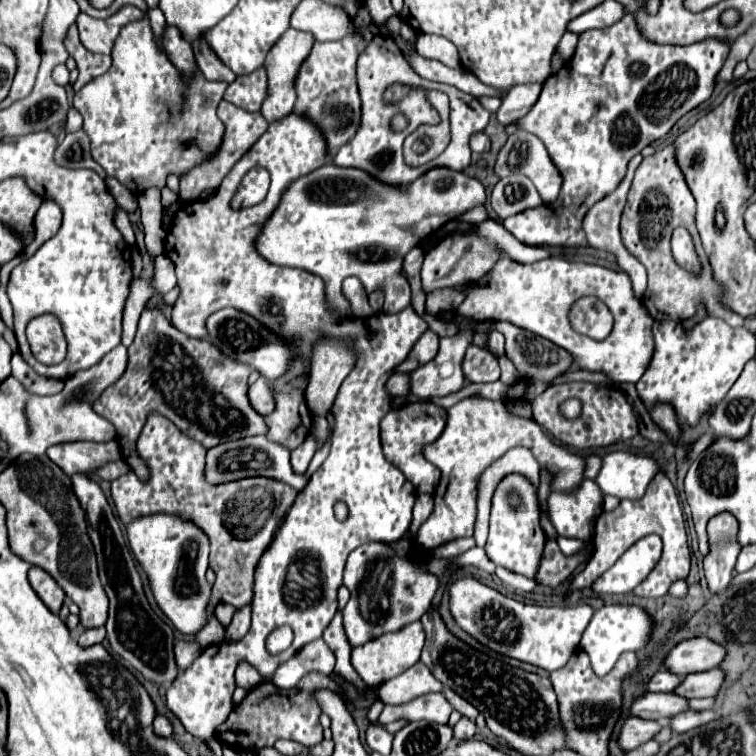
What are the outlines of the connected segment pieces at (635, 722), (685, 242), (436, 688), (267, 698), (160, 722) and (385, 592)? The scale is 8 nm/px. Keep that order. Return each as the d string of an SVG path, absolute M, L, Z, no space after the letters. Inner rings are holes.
M629 717L625 719L621 733L619 733L619 747L623 751L631 751L637 749L639 745L647 743L649 739L653 739L657 733L661 731L661 725L657 721L647 721L647 719L639 719L639 717Z
M679 227L673 231L671 251L673 251L677 265L681 265L685 271L689 271L693 275L699 275L699 269L701 269L699 257L695 253L695 247L693 247L693 241L691 241L691 235L687 229Z
M417 661L405 675L397 675L389 679L389 683L381 685L379 699L383 703L405 703L425 693L439 693L443 691L443 685L431 675L429 667L425 667L421 661Z
M309 673L295 689L279 689L273 683L261 683L259 687L251 689L247 697L239 705L235 705L227 721L217 727L217 739L229 745L231 749L247 749L247 751L257 751L267 745L271 747L277 739L293 739L303 743L305 747L321 743L323 741L323 727L319 725L321 711L317 703L311 699L311 691L319 687L327 687L337 694L340 693L336 681L331 681L331 677L322 673Z
M157 715L155 717L155 721L153 721L153 729L155 729L155 735L159 735L159 737L171 737L171 723L169 723L169 719L165 719L163 715Z
M367 543L351 551L343 583L351 591L351 599L343 609L343 627L349 643L359 647L383 633L399 631L409 623L415 623L439 591L441 577L435 573L415 571L411 563L397 557L387 543Z

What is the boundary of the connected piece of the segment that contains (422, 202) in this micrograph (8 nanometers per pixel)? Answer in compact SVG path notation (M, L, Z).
M323 165L311 175L297 179L287 187L277 211L265 223L257 239L257 251L275 265L301 267L309 273L319 275L325 285L331 285L331 301L327 301L327 307L341 319L351 319L351 303L345 299L341 289L343 279L349 275L361 279L367 295L371 295L373 291L383 291L385 313L399 313L411 307L411 287L403 277L403 257L413 247L419 247L427 237L431 237L431 233L437 233L443 223L449 223L483 203L485 187L471 177L455 177L455 171L451 169L431 169L425 175L417 177L407 189L407 185L395 187L383 183L363 169Z

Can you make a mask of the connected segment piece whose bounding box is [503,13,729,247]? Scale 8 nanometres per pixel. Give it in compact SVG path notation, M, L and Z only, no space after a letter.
M633 13L625 15L621 21L607 29L593 29L581 33L575 55L565 63L559 73L553 73L543 83L543 91L531 111L517 123L505 127L507 135L513 135L519 129L529 129L545 143L551 161L563 177L563 187L555 202L527 209L505 219L505 229L527 245L585 245L587 239L581 229L583 215L595 201L603 199L611 189L621 183L627 171L627 163L633 155L637 155L651 141L665 137L669 129L681 119L681 115L711 97L715 75L719 73L727 55L727 41L715 37L691 43L687 47L653 43L639 31L637 17Z

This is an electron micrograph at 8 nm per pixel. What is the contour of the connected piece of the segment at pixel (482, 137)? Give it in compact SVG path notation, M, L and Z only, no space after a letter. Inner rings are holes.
M481 131L481 133L473 133L473 153L485 153L489 151L489 137Z

